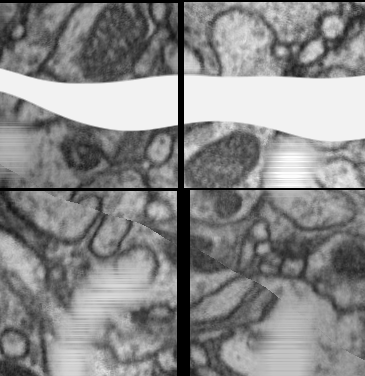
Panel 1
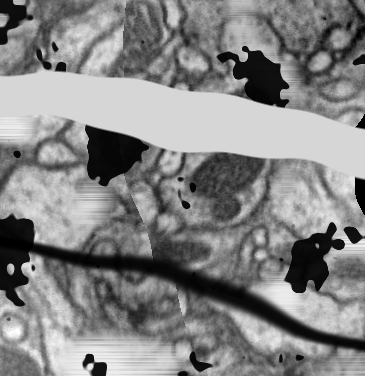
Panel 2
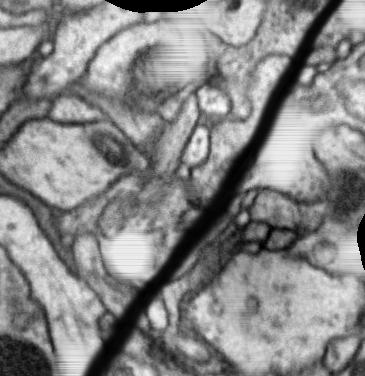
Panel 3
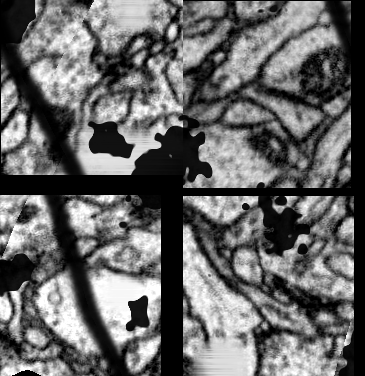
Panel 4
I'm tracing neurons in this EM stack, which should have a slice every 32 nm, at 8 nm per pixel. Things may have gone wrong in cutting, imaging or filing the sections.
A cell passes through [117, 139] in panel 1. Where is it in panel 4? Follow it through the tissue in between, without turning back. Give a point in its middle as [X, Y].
[301, 122]

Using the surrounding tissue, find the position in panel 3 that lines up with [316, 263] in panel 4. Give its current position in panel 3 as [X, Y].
[156, 252]

